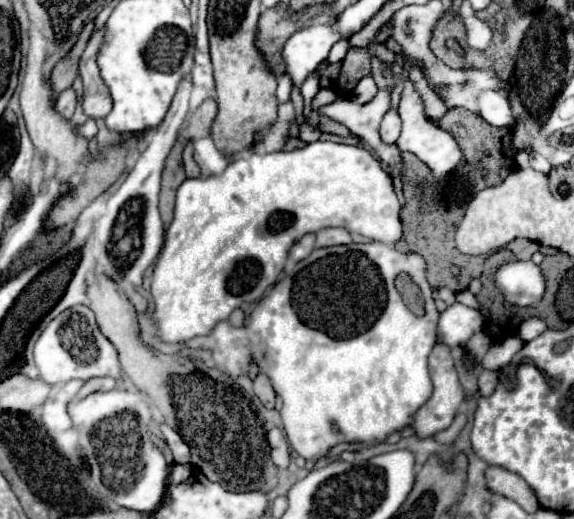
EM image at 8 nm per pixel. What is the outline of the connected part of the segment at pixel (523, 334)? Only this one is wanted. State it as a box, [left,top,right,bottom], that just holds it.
[519,317,543,341]

